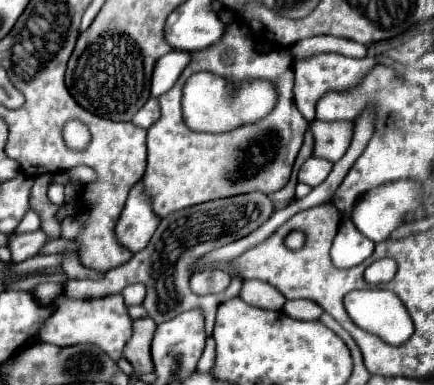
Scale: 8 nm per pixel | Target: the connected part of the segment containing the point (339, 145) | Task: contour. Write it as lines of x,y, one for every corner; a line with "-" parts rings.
315,121
311,125
311,131
315,137
315,153
313,155
317,155
317,157
327,155
337,161
347,151
347,147
353,139
354,124
348,121
331,123

